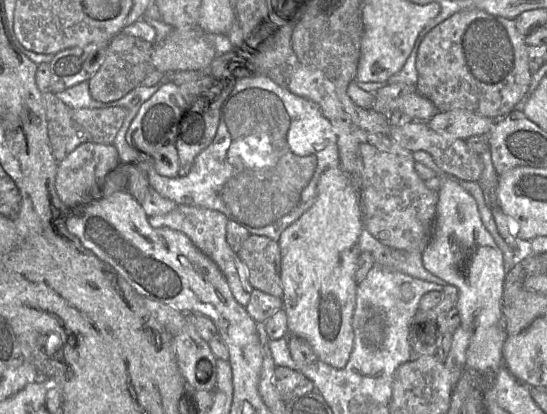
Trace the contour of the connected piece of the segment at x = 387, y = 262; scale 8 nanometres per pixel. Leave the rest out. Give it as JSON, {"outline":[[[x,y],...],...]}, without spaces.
{"outline":[[[365,227],[359,237],[359,249],[361,253],[369,252],[375,263],[383,268],[396,270],[437,285],[448,285],[444,280],[425,269],[422,263],[422,253],[400,251],[385,246],[375,239]]]}

